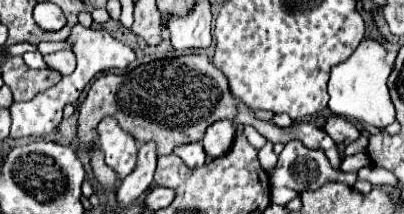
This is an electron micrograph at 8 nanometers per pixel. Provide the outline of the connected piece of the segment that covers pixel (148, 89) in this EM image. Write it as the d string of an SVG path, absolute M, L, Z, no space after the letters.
M203 53L175 57L171 61L151 61L151 65L135 67L133 71L123 75L107 73L91 85L91 89L87 91L87 97L79 105L77 137L87 147L87 153L91 157L91 169L97 183L101 185L101 189L111 191L115 183L119 181L119 177L117 173L113 173L113 169L105 165L101 157L101 149L97 149L95 145L97 125L105 117L113 117L135 139L155 141L157 155L169 155L175 149L175 145L201 141L205 135L205 129L213 125L213 121L231 119L233 123L253 125L271 143L287 143L289 139L299 139L309 149L323 149L329 161L333 163L333 167L339 169L339 163L341 163L341 155L333 139L323 129L315 127L313 123L297 123L297 125L281 129L273 121L257 121L253 117L253 111L245 103L233 99L233 95L227 89L225 75Z

